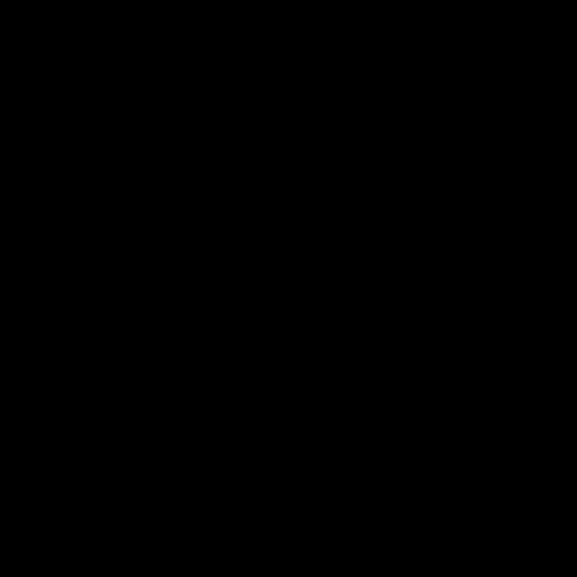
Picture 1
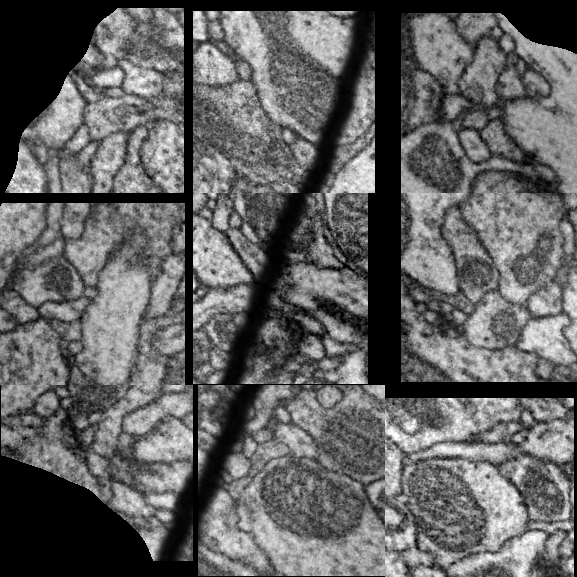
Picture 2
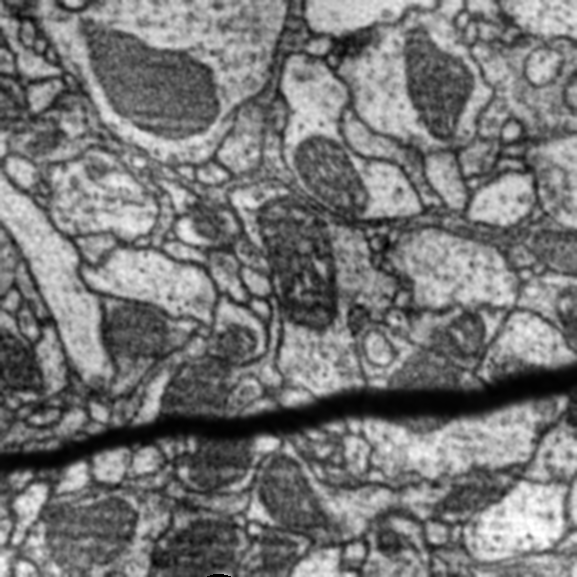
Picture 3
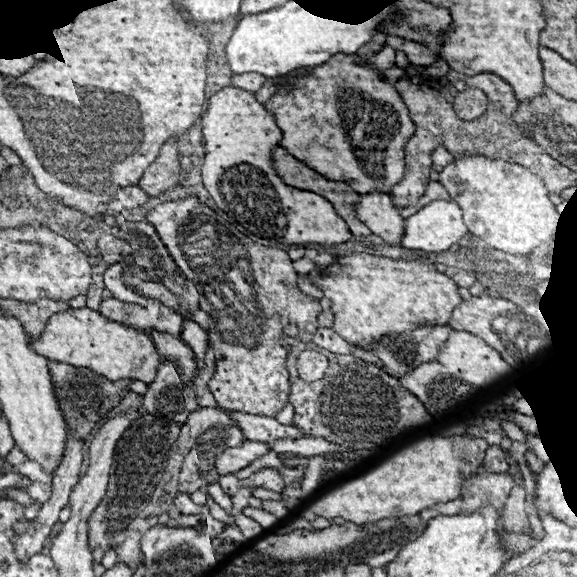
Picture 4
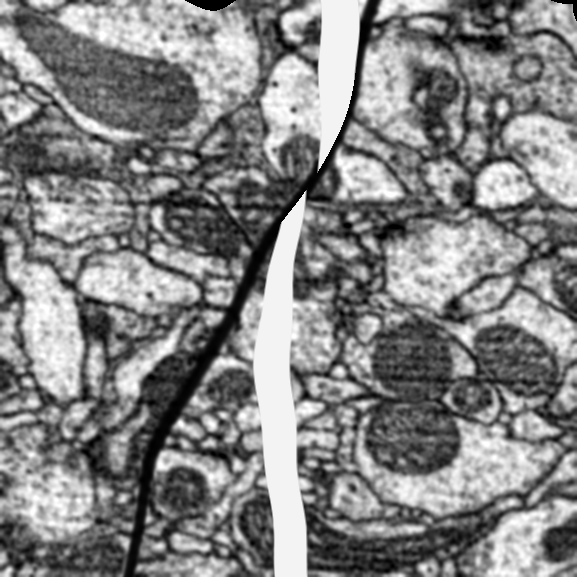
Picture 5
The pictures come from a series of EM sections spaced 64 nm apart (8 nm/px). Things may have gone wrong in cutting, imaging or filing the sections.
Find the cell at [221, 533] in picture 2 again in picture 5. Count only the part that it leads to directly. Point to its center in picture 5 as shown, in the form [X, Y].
[350, 497]

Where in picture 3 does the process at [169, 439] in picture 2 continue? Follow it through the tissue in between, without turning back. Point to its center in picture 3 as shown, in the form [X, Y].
[223, 452]

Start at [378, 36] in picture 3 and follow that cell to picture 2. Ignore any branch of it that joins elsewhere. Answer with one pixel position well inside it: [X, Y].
[515, 207]

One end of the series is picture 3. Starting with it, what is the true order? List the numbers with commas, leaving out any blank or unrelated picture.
3, 4, 5, 2

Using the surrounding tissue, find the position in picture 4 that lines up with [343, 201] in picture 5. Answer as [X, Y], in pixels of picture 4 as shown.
[287, 237]

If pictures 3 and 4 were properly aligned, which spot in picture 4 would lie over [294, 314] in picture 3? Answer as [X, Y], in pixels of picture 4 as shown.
[225, 336]

